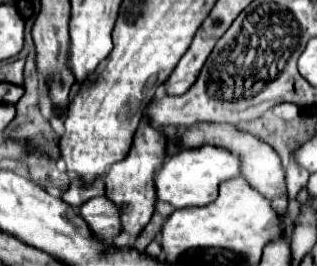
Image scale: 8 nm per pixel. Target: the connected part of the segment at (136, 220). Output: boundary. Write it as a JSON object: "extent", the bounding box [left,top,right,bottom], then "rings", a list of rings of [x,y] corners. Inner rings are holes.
{"extent":[104,118,166,246],"rings":[[[146,118],[140,122],[134,142],[126,154],[124,160],[116,162],[104,176],[106,182],[106,196],[110,200],[126,202],[128,208],[122,214],[122,232],[112,240],[114,246],[130,246],[130,236],[138,236],[142,228],[150,222],[154,214],[154,204],[156,204],[156,192],[154,192],[154,176],[162,168],[166,158],[166,136],[156,130]]]}

